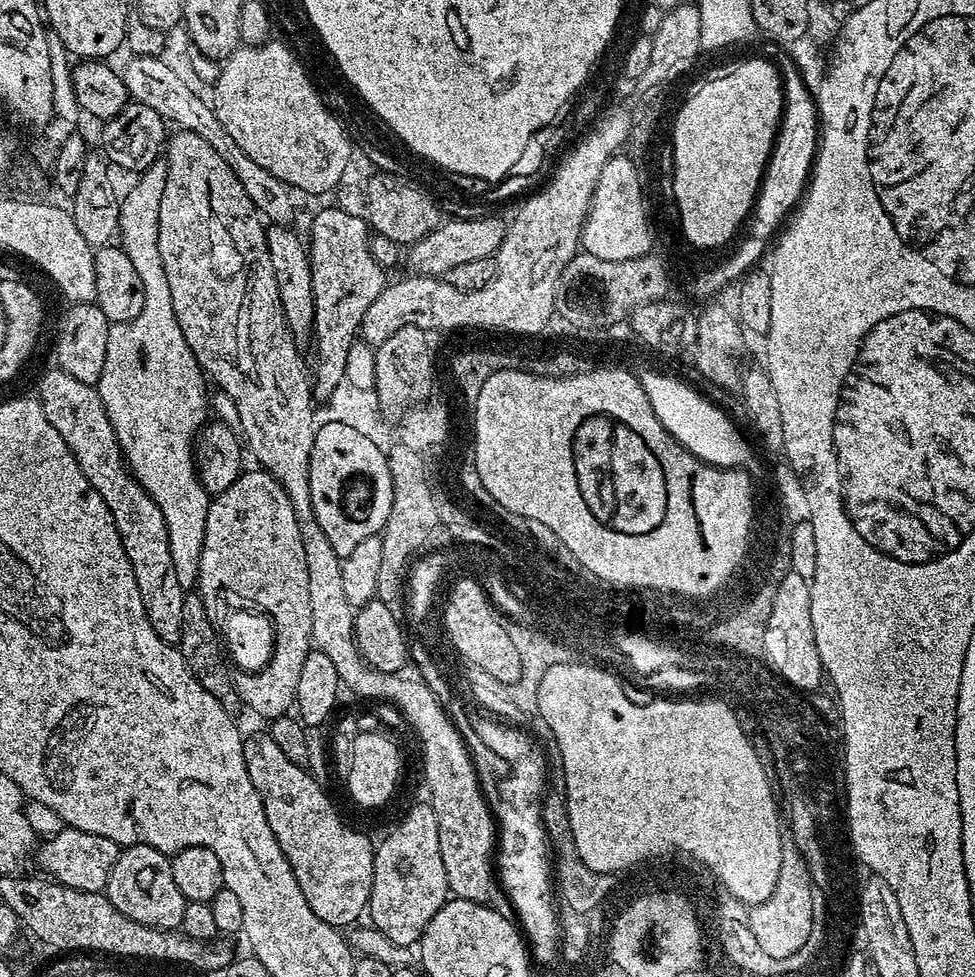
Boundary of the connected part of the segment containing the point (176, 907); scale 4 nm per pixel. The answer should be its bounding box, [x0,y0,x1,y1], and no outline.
[106,844,186,930]

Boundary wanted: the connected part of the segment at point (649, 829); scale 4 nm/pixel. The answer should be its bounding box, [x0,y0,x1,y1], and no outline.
[537,665,782,905]

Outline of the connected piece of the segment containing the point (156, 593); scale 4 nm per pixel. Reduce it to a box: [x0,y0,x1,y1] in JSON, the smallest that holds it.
[38,368,186,645]

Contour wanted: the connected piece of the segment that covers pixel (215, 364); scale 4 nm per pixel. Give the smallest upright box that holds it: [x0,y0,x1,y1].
[158,130,376,702]

